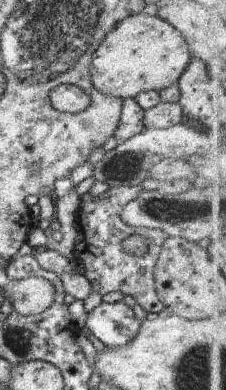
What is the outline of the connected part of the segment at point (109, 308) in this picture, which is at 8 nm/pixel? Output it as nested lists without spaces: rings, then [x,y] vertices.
[[[123,301],[101,303],[87,313],[85,322],[90,334],[99,338],[107,348],[119,348],[129,344],[141,328],[133,309]]]

